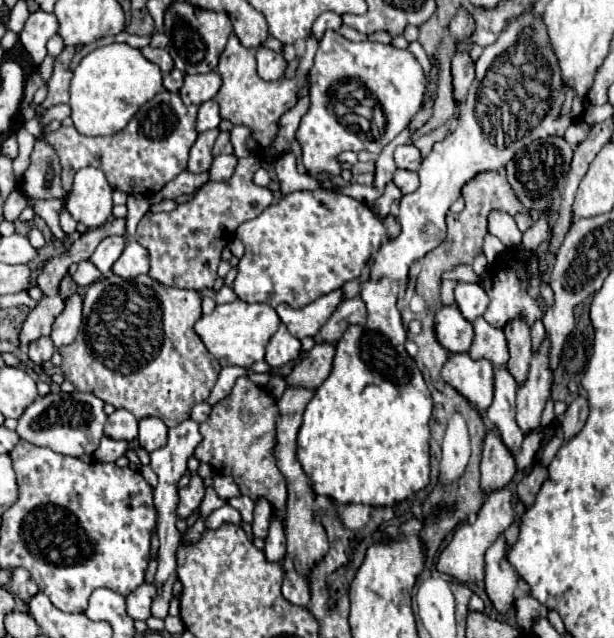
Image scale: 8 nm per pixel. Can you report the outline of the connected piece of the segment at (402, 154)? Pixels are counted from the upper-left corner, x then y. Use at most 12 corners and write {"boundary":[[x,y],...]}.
{"boundary":[[413,144],[395,148],[397,168],[417,170],[421,154]]}

